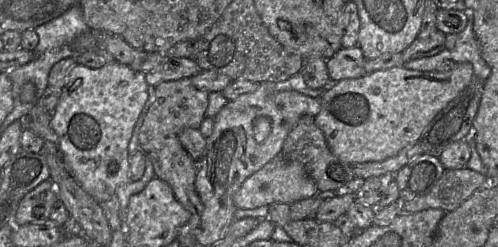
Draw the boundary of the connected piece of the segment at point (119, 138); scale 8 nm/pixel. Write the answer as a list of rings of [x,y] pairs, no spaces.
[[[115,61],[101,68],[77,63],[62,88],[51,126],[59,137],[68,171],[98,203],[109,200],[119,185],[133,182],[129,174],[129,143],[148,99],[148,86],[143,71]]]

